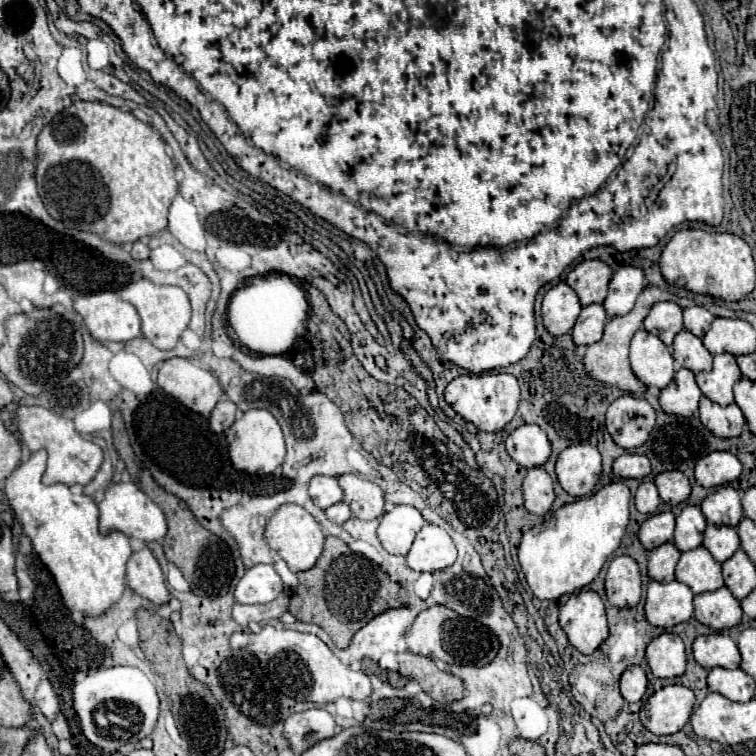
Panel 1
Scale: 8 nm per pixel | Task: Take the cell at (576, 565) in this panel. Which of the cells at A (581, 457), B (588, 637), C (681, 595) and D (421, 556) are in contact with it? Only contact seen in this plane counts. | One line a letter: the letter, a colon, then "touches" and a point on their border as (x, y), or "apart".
A: touches (589, 494)
B: touches (577, 590)
C: apart
D: apart

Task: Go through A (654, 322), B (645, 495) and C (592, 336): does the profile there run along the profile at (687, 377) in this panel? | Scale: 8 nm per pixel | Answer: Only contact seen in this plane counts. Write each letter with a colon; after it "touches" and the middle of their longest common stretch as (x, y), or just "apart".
A: apart
B: apart
C: apart

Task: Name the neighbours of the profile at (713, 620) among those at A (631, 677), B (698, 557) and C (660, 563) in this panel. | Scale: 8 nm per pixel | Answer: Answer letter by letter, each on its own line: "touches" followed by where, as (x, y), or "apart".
A: apart
B: touches (710, 591)
C: apart

